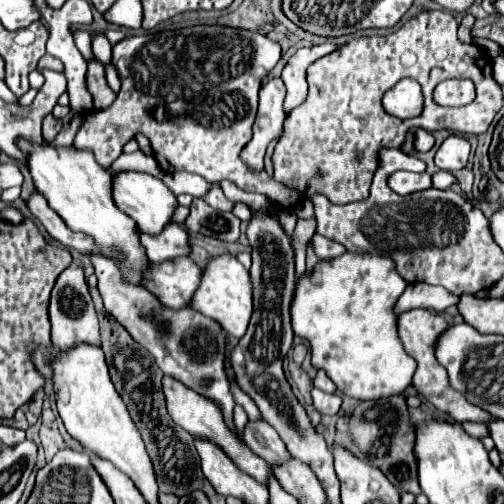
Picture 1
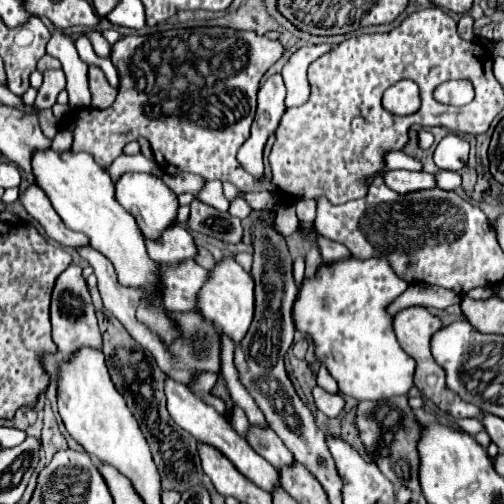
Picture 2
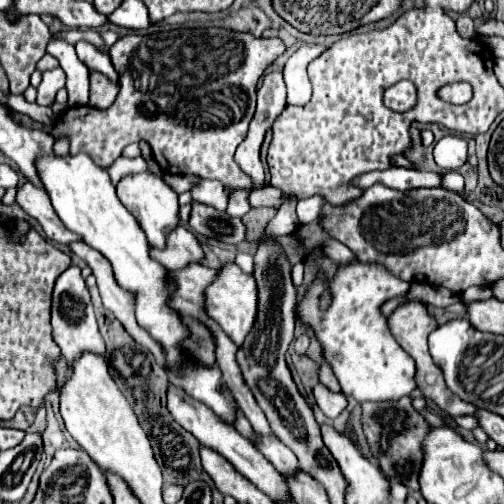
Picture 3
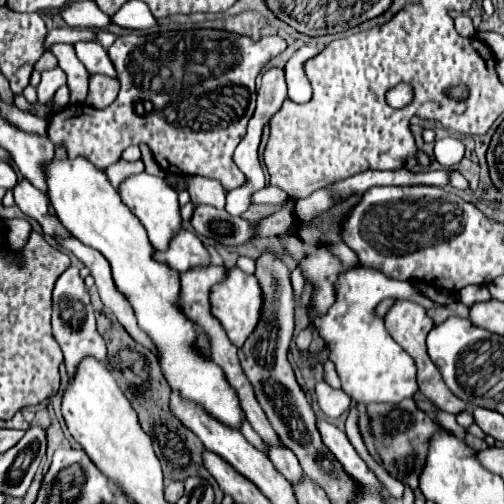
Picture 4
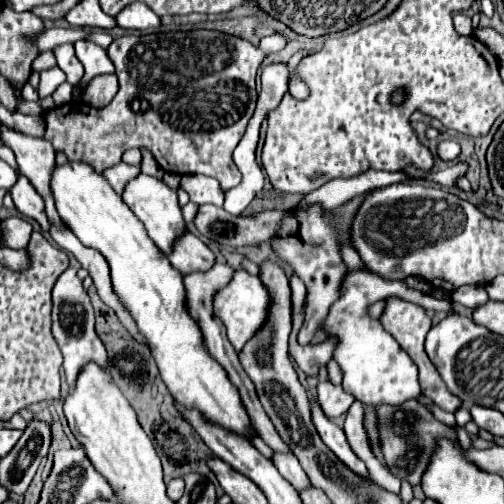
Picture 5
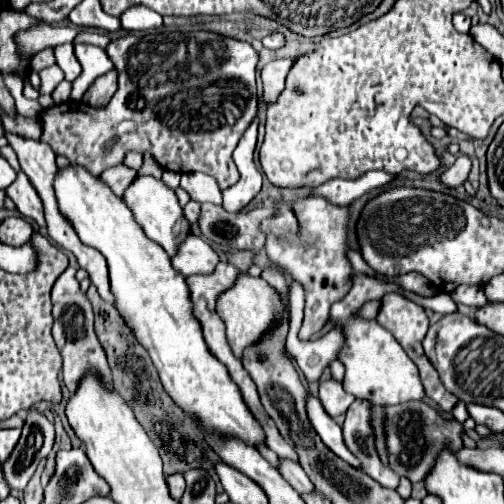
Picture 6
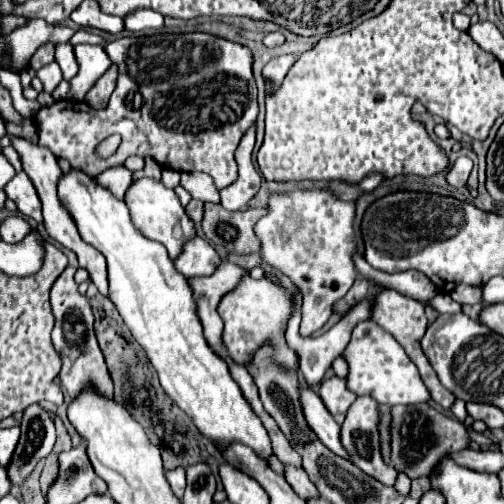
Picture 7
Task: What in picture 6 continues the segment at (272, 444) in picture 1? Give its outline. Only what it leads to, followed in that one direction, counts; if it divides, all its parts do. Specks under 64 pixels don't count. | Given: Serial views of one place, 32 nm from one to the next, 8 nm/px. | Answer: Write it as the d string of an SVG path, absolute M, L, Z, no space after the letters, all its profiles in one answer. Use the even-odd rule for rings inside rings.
M280 460L280 474L284 480L298 492L298 494L308 494L314 492L314 484L308 480L306 472L302 470L300 464L290 462L290 460Z

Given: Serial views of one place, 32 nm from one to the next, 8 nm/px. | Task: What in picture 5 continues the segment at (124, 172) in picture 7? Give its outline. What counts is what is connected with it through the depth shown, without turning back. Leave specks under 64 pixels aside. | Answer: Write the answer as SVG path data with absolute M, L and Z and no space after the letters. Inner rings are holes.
M120 162L120 164L112 166L112 168L108 168L102 176L112 184L112 188L114 188L116 194L122 194L128 178L134 178L136 174L140 174L140 168L138 166L128 166L128 164Z

